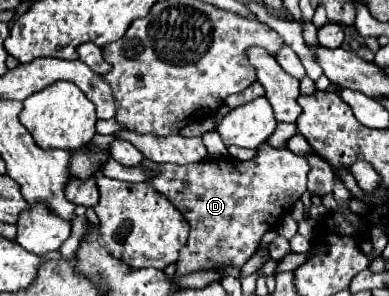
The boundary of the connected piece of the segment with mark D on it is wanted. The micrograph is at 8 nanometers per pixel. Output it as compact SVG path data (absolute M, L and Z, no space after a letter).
M264 142L258 156L248 162L238 160L206 160L188 166L154 164L144 158L146 166L156 168L156 178L150 180L188 220L190 238L180 250L176 276L214 268L220 264L244 266L258 250L262 236L276 228L280 218L304 194L310 164L306 158L292 154L288 148L272 148Z

